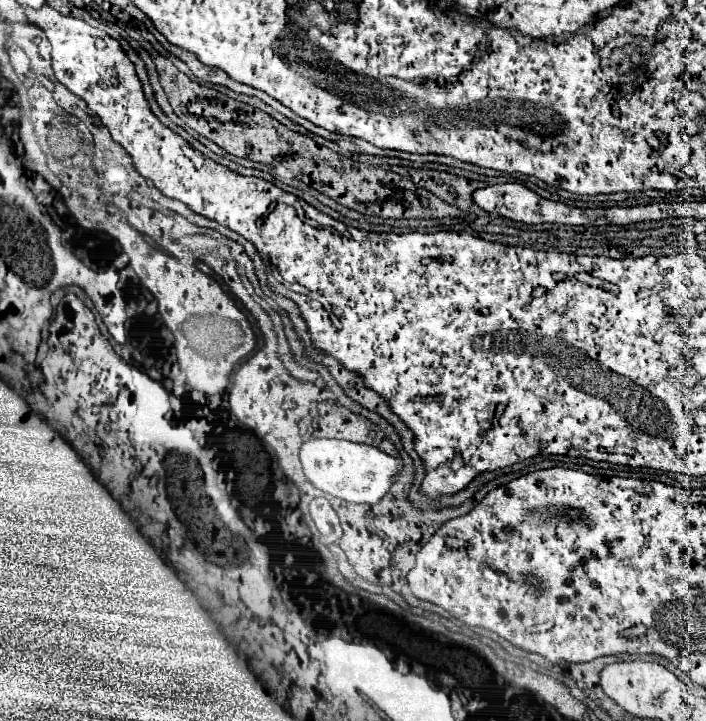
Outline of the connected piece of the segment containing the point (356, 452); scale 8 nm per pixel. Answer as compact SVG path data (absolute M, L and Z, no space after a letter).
M328 438L306 440L300 448L300 462L304 476L318 490L342 498L346 502L366 502L366 504L378 502L392 486L392 476L402 468L402 462L398 458L392 458L374 446Z

